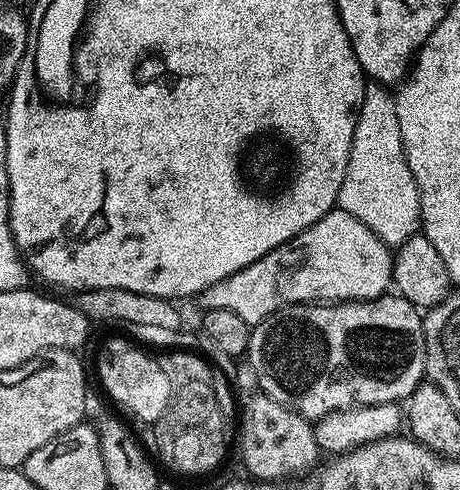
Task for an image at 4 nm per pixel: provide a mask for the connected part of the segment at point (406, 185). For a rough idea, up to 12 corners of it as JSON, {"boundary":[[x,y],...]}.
{"boundary":[[367,85],[337,209],[387,246],[422,225],[395,95]]}

